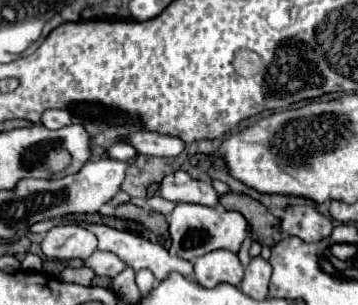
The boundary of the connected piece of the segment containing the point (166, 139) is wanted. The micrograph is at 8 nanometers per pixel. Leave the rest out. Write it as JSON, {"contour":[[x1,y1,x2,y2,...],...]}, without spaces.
{"contour":[[137,132,131,134,127,142,131,142,139,154,149,154,149,156,179,156,187,146,185,140,159,132]]}

